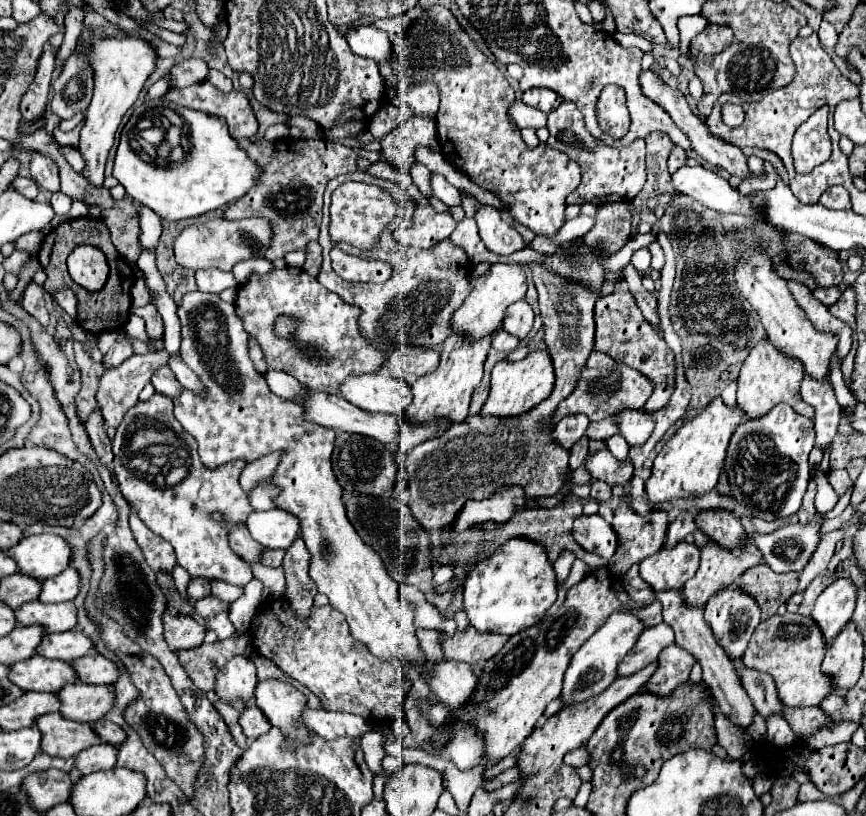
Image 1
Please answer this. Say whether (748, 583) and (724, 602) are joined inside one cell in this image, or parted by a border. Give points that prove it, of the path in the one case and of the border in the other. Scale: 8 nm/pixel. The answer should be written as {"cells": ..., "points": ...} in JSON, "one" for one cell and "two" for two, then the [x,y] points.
{"cells":"two","points":[[734,586],[736,586],[736,590],[741,590],[750,598],[755,599],[757,605],[759,606],[759,609],[761,610],[762,620]]}

